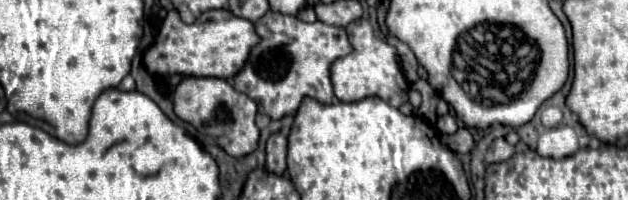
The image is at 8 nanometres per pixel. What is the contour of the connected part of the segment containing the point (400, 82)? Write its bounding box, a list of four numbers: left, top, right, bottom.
[331,17,409,107]

